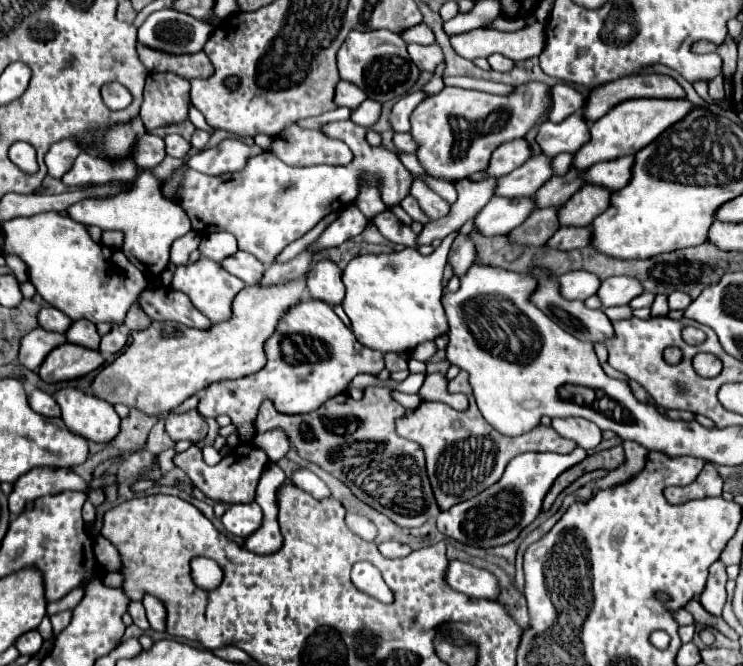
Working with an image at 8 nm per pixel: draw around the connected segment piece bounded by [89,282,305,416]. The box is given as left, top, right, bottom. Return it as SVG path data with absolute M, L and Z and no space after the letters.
M303 282L269 288L251 286L235 296L231 318L213 324L209 330L195 330L177 322L151 322L147 330L131 332L131 344L95 376L89 394L159 416L177 408L211 382L233 380L261 370L265 366L265 338L273 334L285 310L303 298L303 286Z

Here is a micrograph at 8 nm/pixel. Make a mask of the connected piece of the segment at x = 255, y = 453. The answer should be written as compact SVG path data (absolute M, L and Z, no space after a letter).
M239 444L235 452L227 454L217 466L207 466L203 462L199 446L191 446L189 450L177 454L173 458L175 466L187 474L191 484L199 488L207 498L219 500L219 502L229 502L229 504L239 504L239 502L251 502L255 498L255 486L261 478L261 472L267 464L267 454L255 446L249 444Z

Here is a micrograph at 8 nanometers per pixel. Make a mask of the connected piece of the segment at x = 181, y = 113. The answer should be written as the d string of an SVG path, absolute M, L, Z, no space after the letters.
M171 72L147 76L141 104L141 118L147 130L187 120L187 106L189 80Z

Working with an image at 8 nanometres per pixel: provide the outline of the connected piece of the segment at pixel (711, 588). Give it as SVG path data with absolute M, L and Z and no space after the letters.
M715 562L709 568L709 578L707 578L707 586L703 590L703 594L699 596L701 606L713 614L713 616L721 616L723 604L725 604L725 582L727 582L727 574L725 574L725 564L723 562Z

